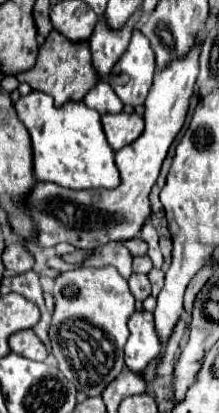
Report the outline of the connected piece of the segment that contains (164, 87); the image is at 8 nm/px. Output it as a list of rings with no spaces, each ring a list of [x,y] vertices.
[[[194,47],[188,55],[172,61],[166,69],[154,75],[154,83],[146,97],[146,129],[144,133],[128,147],[122,147],[116,153],[116,166],[120,169],[122,183],[116,189],[90,189],[90,191],[72,191],[54,183],[36,183],[26,199],[26,211],[38,223],[36,241],[42,247],[56,247],[58,243],[70,243],[76,249],[98,249],[110,241],[134,239],[146,219],[152,215],[148,193],[158,179],[160,167],[168,149],[184,125],[190,95],[194,93],[194,83],[198,77],[198,55],[200,47]]]

